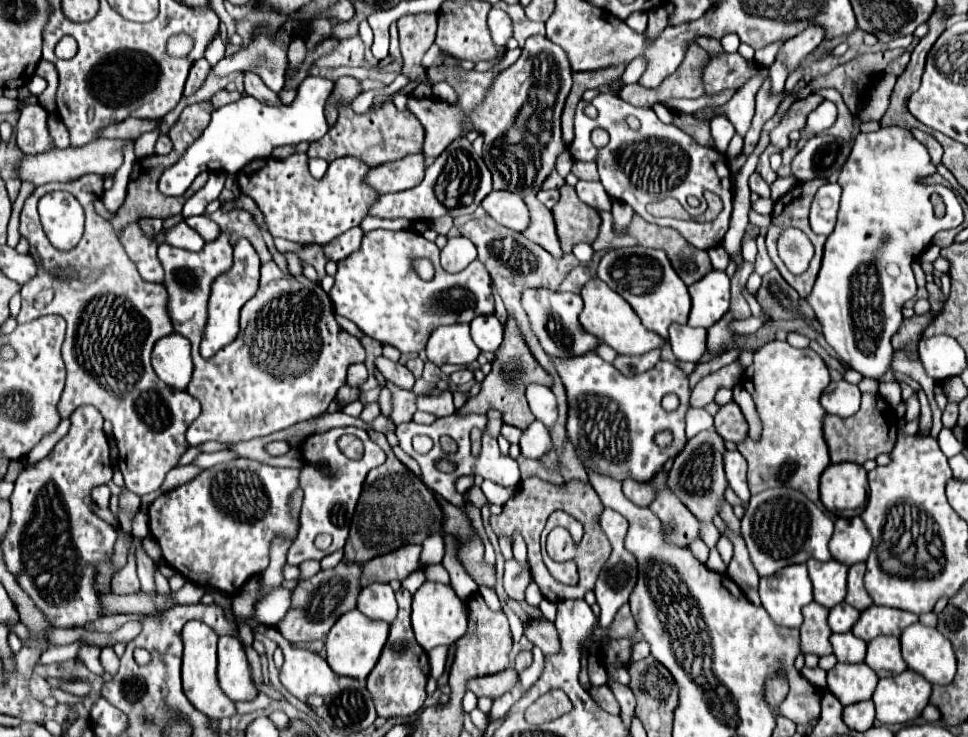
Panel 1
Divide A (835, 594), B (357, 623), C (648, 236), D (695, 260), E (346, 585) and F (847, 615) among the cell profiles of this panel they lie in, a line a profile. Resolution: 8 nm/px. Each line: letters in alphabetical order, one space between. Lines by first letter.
A
B
C D
E
F

